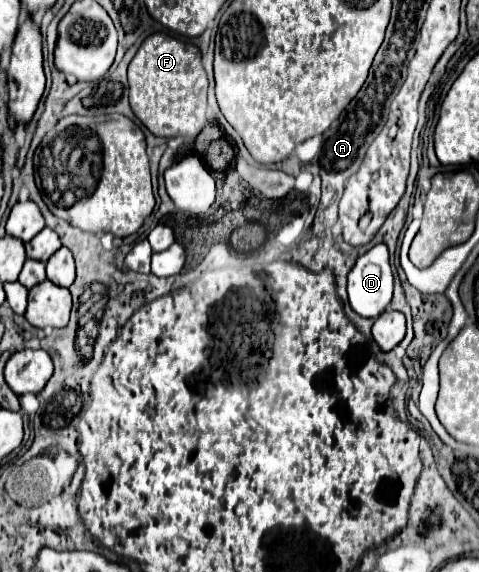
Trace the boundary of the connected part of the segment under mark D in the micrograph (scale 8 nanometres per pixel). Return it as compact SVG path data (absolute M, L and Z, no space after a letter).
M374 245L358 257L348 273L348 301L362 317L378 317L392 301L392 269L388 247Z

